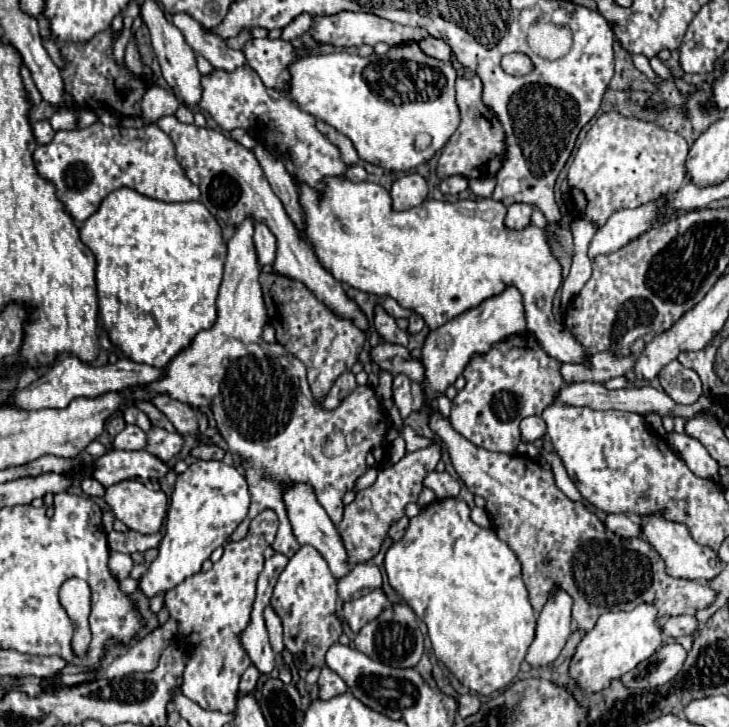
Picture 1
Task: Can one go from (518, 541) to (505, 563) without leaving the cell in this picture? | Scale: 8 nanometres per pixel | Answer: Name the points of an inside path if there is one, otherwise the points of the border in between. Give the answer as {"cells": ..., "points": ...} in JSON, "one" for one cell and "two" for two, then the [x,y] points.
{"cells":"two","points":[[492,528],[497,533],[497,537],[509,545],[509,549],[513,551],[514,556],[521,563],[522,580],[525,582],[529,595]]}

